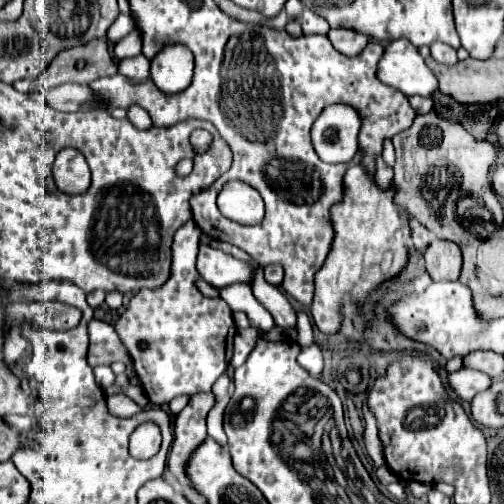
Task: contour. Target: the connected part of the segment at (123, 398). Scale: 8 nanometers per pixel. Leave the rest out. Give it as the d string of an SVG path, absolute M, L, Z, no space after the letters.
M124 393L110 395L108 397L108 409L112 415L118 415L118 417L132 417L132 415L140 413L140 407Z

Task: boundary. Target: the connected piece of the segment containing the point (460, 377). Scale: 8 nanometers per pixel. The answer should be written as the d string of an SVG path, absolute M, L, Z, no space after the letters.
M464 367L456 373L450 373L448 381L450 381L450 387L464 401L472 401L472 397L476 393L482 393L484 389L488 389L488 385L492 385L492 379L486 373L470 369L470 367Z

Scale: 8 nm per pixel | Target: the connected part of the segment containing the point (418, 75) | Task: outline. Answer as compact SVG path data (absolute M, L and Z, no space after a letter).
M392 41L378 63L382 83L402 91L404 95L430 97L438 89L436 75L428 69L422 55L410 41Z

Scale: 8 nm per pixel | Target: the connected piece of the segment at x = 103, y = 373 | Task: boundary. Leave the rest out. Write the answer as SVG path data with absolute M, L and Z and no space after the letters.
M104 365L104 367L94 367L94 375L96 375L96 381L98 381L100 387L108 389L108 387L114 385L114 373L112 373L112 369L110 369L108 365Z

